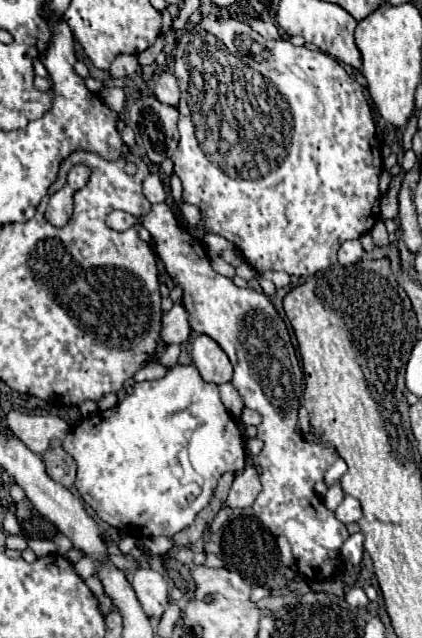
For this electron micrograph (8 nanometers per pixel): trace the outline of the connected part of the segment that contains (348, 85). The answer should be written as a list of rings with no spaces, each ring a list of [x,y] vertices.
[[[205,17],[193,29],[193,35],[197,33],[203,33],[203,39],[179,39],[173,51],[175,77],[187,87],[185,91],[181,91],[179,103],[181,139],[177,151],[171,157],[171,161],[175,163],[175,173],[183,183],[183,201],[197,205],[201,209],[207,233],[215,233],[233,241],[239,247],[241,255],[247,259],[247,263],[255,269],[273,269],[297,277],[309,277],[317,271],[335,265],[337,249],[341,247],[341,243],[347,239],[359,239],[363,233],[369,233],[373,225],[381,219],[379,175],[383,171],[383,159],[379,141],[375,139],[375,123],[363,87],[331,55],[323,51],[311,51],[307,47],[295,47],[287,39],[265,39],[259,33],[255,33],[247,23],[235,21],[231,17],[225,21]]]

